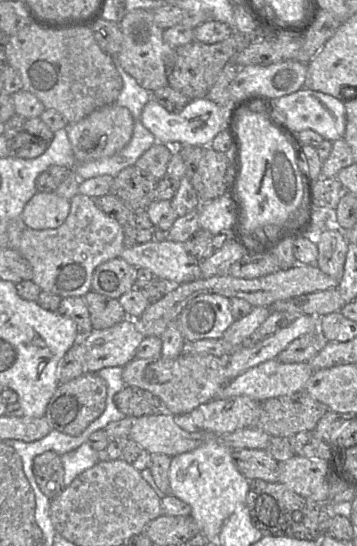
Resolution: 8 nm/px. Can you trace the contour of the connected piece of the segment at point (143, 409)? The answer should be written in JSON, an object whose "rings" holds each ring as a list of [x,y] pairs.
{"rings":[[[125,386],[114,395],[114,403],[126,417],[138,418],[165,412],[165,405],[158,396],[136,386]]]}

